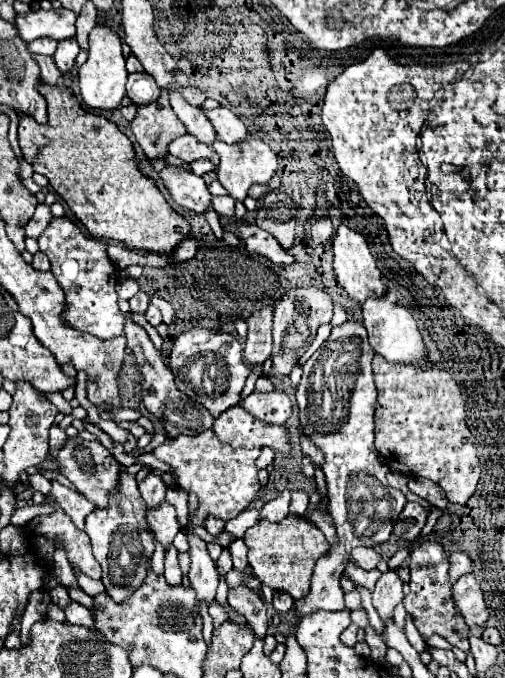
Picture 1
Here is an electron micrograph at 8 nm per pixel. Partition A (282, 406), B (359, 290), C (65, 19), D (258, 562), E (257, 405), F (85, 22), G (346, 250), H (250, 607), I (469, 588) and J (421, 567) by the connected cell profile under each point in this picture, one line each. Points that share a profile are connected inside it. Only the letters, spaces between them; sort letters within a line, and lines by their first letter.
A E
B G
C
D
F
H
I
J

